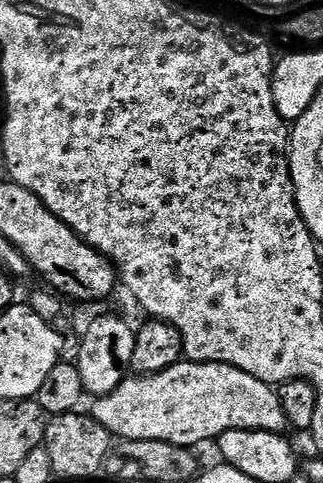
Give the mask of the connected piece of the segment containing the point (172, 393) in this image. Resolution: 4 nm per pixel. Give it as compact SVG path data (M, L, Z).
M181 360L175 362L170 368L166 368L157 374L137 374L124 379L122 384L118 384L118 388L114 388L114 392L106 392L99 395L95 399L96 402L90 409L90 417L98 424L102 424L102 428L106 428L106 432L110 432L113 439L123 441L166 441L167 444L174 444L183 447L196 448L199 442L208 442L211 440L219 440L223 434L230 432L234 428L246 428L247 430L261 430L262 432L274 432L275 434L284 434L289 429L286 420L286 412L282 412L282 400L279 393L269 383L258 380L254 376L250 376L246 372L242 372L238 368L234 368L230 364L222 364L221 362L189 362Z

